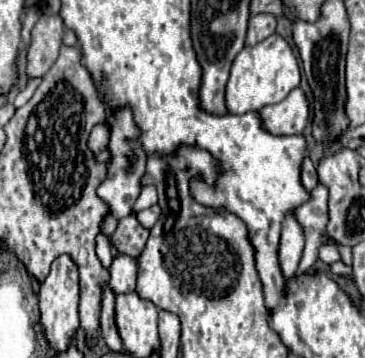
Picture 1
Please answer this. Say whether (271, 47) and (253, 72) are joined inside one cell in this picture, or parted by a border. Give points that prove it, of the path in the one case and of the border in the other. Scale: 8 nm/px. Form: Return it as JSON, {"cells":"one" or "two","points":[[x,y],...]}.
{"cells":"one","points":[[263,60]]}

